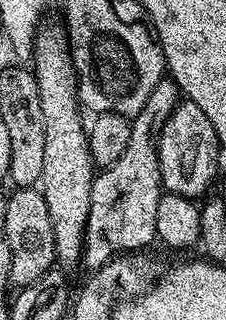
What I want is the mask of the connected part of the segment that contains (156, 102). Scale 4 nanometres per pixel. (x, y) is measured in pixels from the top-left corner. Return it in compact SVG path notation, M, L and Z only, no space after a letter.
M165 76L158 84L154 84L150 100L146 100L144 107L131 119L130 144L126 144L126 152L122 152L122 157L114 160L114 164L103 167L92 180L92 203L82 257L83 265L88 265L88 268L105 266L117 256L140 252L136 250L157 241L158 200L162 187L156 137L180 101L180 88L171 77Z

